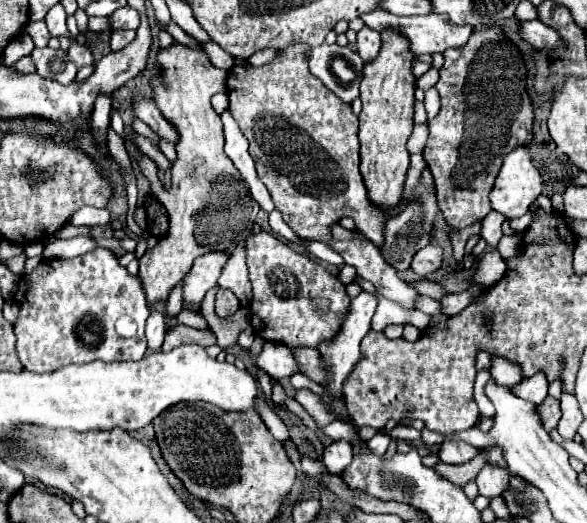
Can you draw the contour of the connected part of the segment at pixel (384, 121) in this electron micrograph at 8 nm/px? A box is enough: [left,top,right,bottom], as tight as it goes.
[359,28,417,210]

